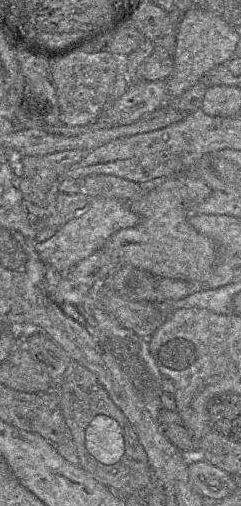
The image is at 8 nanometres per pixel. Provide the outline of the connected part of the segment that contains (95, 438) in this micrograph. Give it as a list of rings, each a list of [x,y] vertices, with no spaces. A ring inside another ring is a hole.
[[[96,416],[85,431],[86,449],[99,463],[117,463],[125,451],[125,441],[121,427],[112,418]]]

